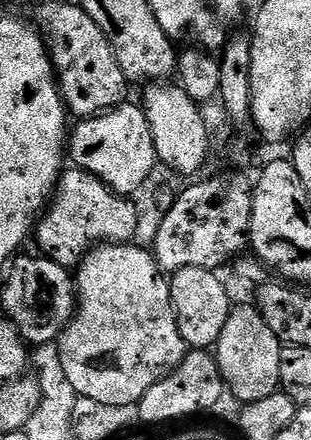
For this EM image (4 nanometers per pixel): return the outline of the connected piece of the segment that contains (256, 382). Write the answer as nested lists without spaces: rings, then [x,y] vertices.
[[[234,306],[213,349],[224,386],[240,404],[259,401],[277,391],[280,381],[280,349],[283,344],[266,325],[258,308]]]

